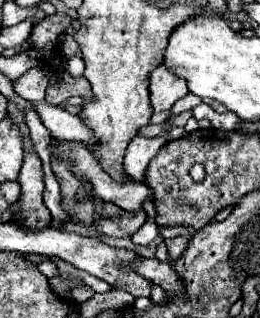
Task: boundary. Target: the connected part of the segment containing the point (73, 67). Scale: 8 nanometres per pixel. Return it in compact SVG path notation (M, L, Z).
M71 57L68 59L67 66L65 68L65 71L69 74L72 74L72 76L82 76L85 70L85 63L84 61L79 57Z

